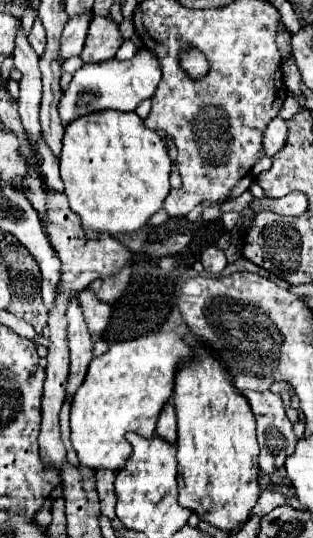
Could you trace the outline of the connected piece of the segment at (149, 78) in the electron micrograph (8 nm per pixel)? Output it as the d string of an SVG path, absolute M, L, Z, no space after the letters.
M141 48L131 60L107 60L101 64L83 64L73 74L73 80L67 88L67 92L61 98L59 104L59 116L63 118L63 126L67 122L87 116L89 112L99 112L99 110L123 110L131 112L137 108L141 100L147 100L155 94L155 88L161 80L161 68L159 60L155 54L151 54L149 48Z

